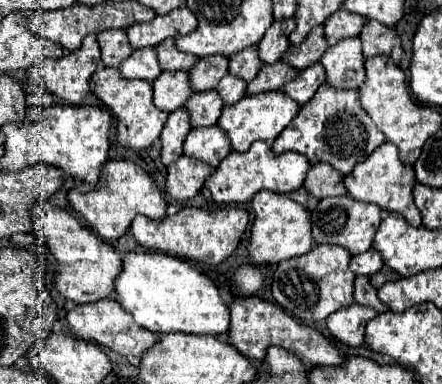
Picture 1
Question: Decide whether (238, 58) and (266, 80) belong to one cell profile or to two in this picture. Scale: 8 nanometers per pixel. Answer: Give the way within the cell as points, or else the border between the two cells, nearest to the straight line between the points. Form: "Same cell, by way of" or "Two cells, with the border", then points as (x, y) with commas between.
Two cells, with the border (248, 84), (251, 81), (253, 81), (255, 77), (257, 77), (259, 71), (261, 70), (261, 67), (264, 64)

